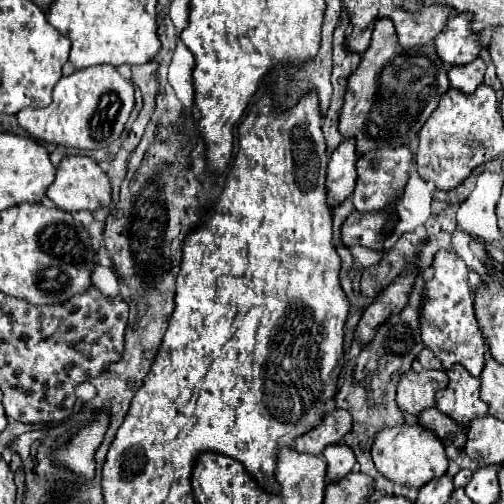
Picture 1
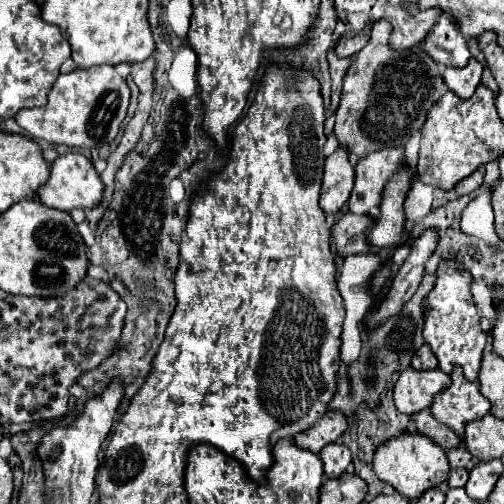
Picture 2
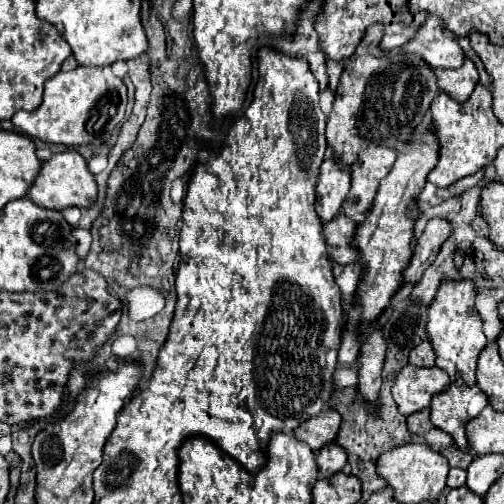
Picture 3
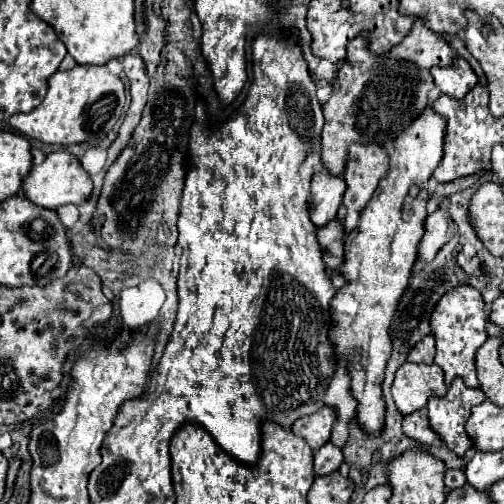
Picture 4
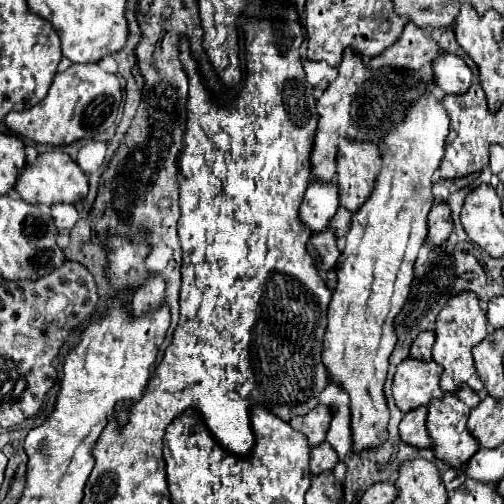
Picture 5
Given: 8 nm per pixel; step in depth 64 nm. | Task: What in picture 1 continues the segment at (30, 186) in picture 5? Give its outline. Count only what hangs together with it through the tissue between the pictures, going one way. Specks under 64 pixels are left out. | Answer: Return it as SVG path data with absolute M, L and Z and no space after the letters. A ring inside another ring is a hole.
M64 156L60 166L56 166L56 178L46 190L46 198L50 198L56 208L64 212L78 212L78 210L98 210L110 202L110 180L100 170L94 158L90 156Z

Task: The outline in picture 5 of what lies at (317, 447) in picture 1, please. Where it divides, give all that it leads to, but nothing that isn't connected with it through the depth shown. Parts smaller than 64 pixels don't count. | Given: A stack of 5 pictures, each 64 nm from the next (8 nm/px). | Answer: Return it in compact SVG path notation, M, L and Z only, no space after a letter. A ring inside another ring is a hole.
M318 404L314 410L310 410L308 414L304 416L294 416L290 420L290 426L298 432L302 432L306 438L308 438L308 444L310 446L316 446L320 442L324 442L326 438L326 430L330 426L330 420L332 420L332 412L328 406L324 404Z

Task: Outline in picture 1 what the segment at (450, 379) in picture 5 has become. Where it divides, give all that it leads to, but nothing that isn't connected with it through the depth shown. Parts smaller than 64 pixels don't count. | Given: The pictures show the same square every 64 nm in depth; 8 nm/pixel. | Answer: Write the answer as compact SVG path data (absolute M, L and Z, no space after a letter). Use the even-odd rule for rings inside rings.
M440 250L434 258L434 278L426 282L424 294L422 294L422 308L420 308L420 330L422 330L422 340L424 344L440 358L444 370L450 370L452 364L462 364L472 376L480 376L482 372L482 362L484 362L484 336L478 326L478 320L474 316L474 296L468 286L468 266L464 264L462 258L454 256L452 252Z

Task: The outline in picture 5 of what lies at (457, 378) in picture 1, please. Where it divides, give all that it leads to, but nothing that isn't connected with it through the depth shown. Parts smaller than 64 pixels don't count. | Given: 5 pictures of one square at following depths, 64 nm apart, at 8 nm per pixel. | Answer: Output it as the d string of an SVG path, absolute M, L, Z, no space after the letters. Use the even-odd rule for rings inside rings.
M464 386L454 394L444 394L444 398L440 400L430 400L428 404L428 418L426 418L426 428L432 440L432 450L436 454L436 458L440 458L442 462L446 462L450 468L462 468L472 454L476 454L476 450L480 448L480 444L476 442L476 438L468 432L466 428L466 420L470 410L480 402L480 396Z

